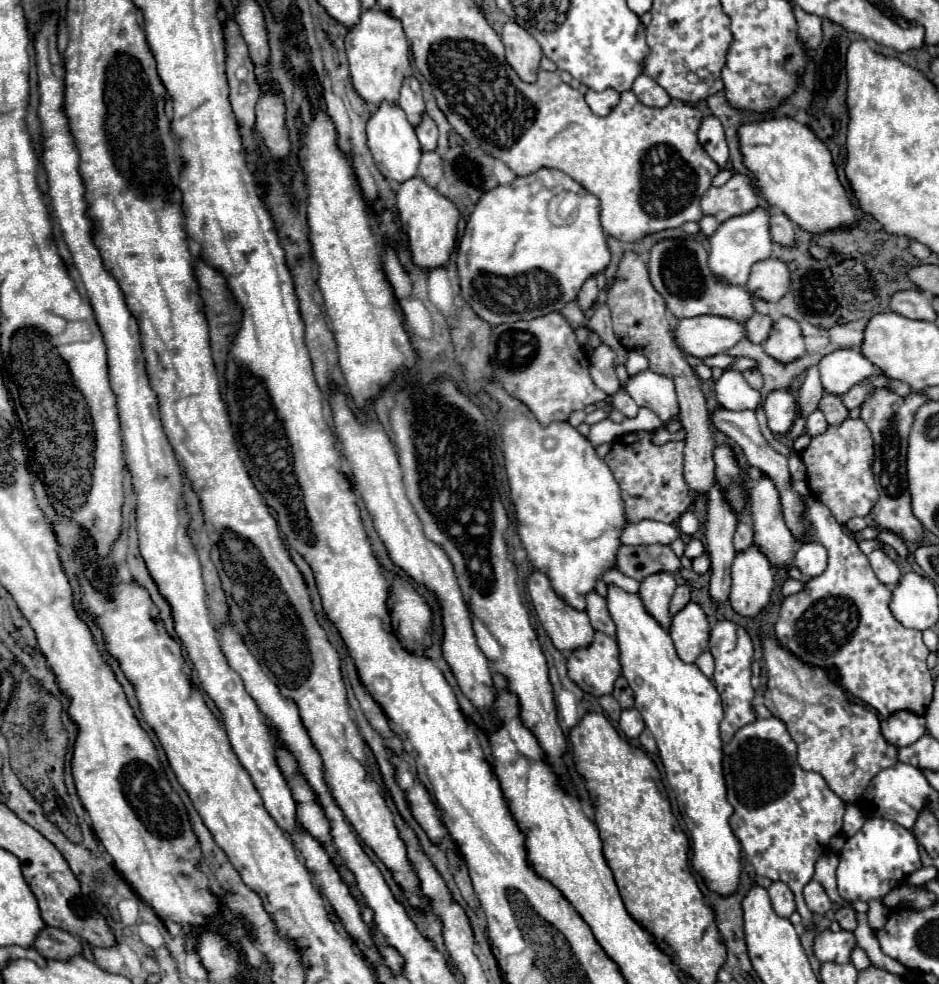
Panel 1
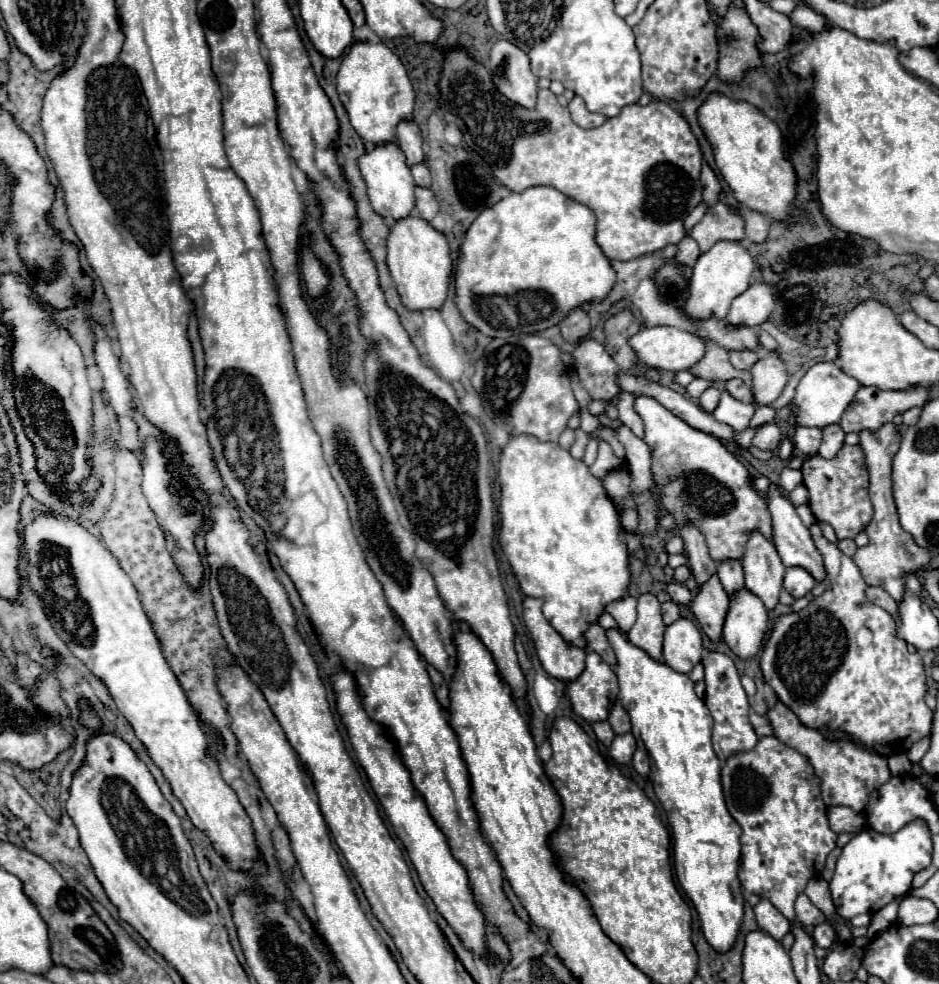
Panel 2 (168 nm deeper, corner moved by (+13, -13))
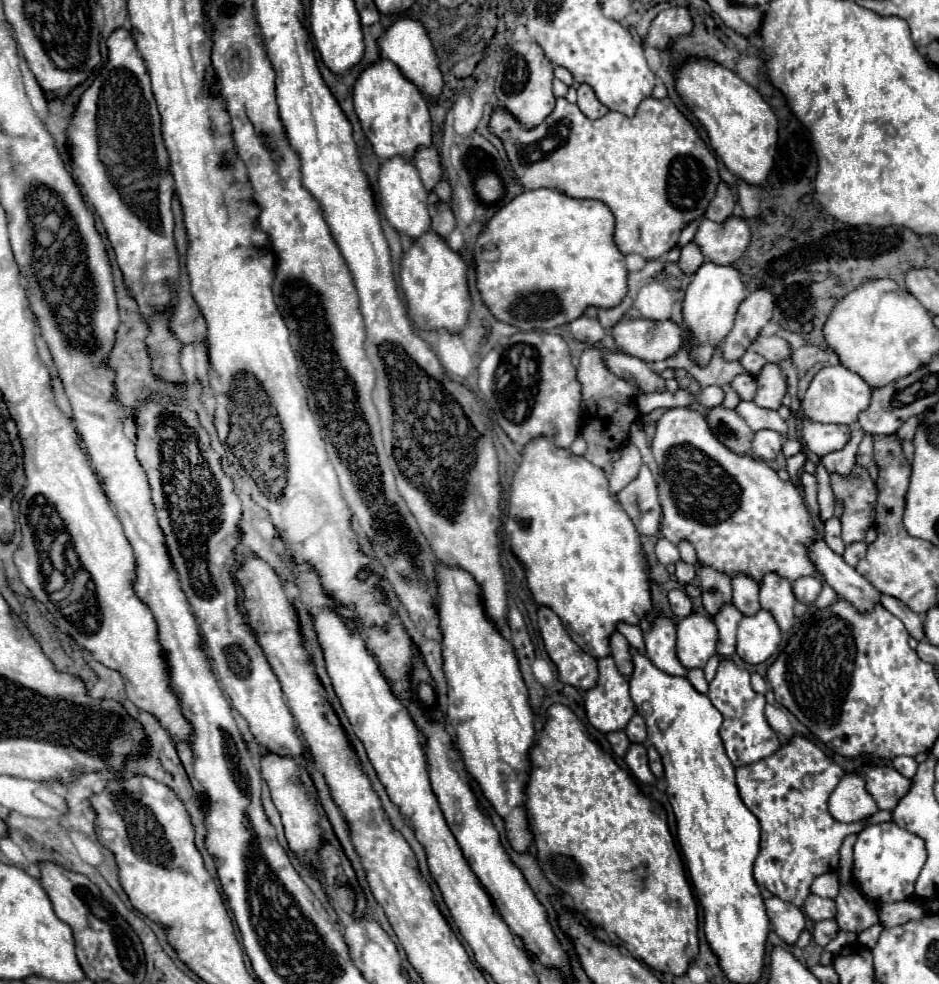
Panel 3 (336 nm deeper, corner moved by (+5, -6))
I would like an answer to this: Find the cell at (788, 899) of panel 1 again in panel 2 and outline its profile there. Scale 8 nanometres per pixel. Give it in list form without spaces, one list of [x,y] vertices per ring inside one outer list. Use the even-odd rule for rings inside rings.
[[[761,900],[753,910],[759,928],[769,936],[773,936],[777,942],[781,942],[781,938],[791,930],[789,920],[769,900]]]

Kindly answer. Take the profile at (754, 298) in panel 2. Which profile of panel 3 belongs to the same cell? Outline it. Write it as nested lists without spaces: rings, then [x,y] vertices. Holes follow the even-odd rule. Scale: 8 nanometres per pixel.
[[[767,289],[753,291],[741,305],[735,317],[735,325],[731,333],[723,341],[723,357],[727,361],[739,359],[749,345],[757,339],[763,325],[771,319],[775,309],[775,299]]]

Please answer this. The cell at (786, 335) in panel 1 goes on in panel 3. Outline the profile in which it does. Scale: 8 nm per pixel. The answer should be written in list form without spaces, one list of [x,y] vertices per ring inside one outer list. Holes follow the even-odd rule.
[[[767,363],[757,375],[757,395],[755,403],[765,409],[779,409],[781,399],[787,393],[787,377],[783,375],[779,365]]]

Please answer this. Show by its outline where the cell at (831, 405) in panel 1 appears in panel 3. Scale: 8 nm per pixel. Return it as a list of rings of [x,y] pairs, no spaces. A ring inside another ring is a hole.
[[[851,429],[851,437],[843,449],[827,453],[825,457],[821,457],[821,463],[827,467],[827,471],[849,475],[853,465],[855,465],[855,455],[857,455],[857,447],[859,447],[861,439],[863,439],[863,431]]]

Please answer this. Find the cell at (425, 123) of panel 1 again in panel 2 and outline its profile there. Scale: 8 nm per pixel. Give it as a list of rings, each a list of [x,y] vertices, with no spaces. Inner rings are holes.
[[[417,164],[417,166],[413,166],[413,168],[411,168],[411,174],[413,174],[417,186],[431,188],[431,174],[429,174],[429,170],[427,170],[425,164]]]

